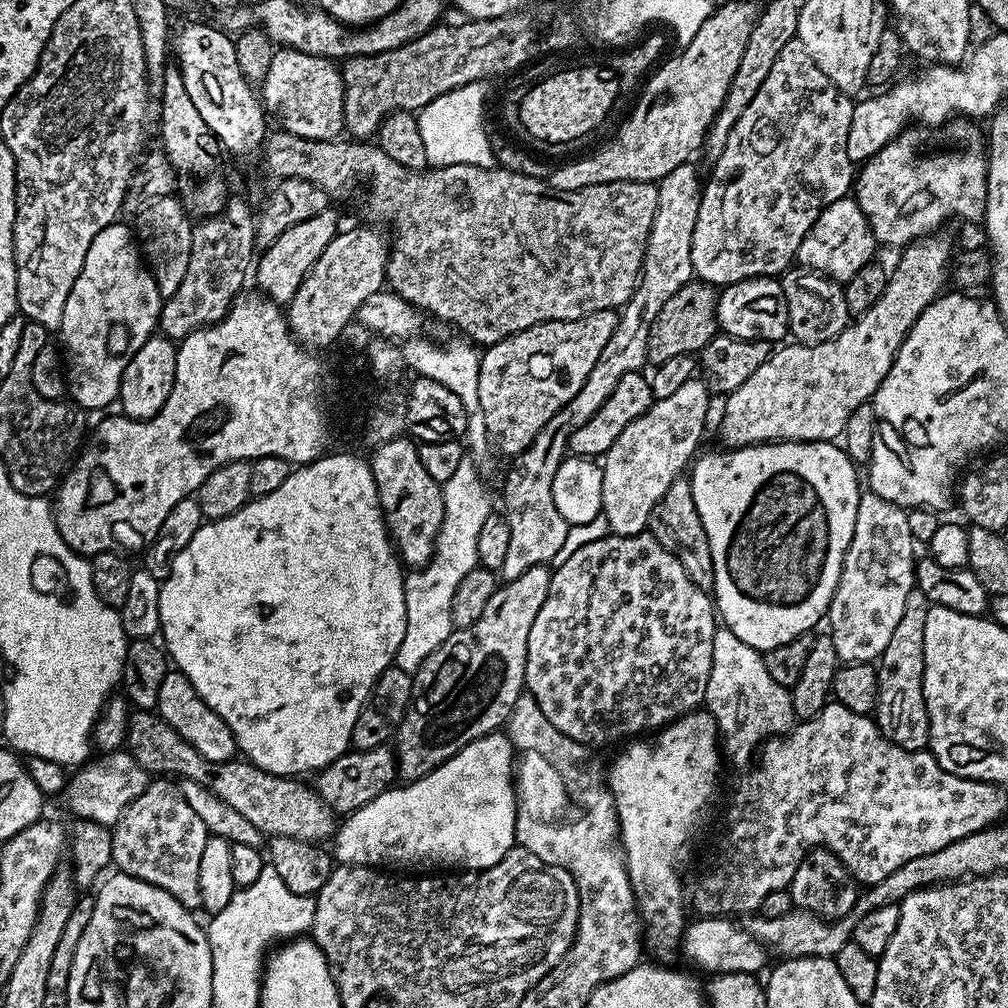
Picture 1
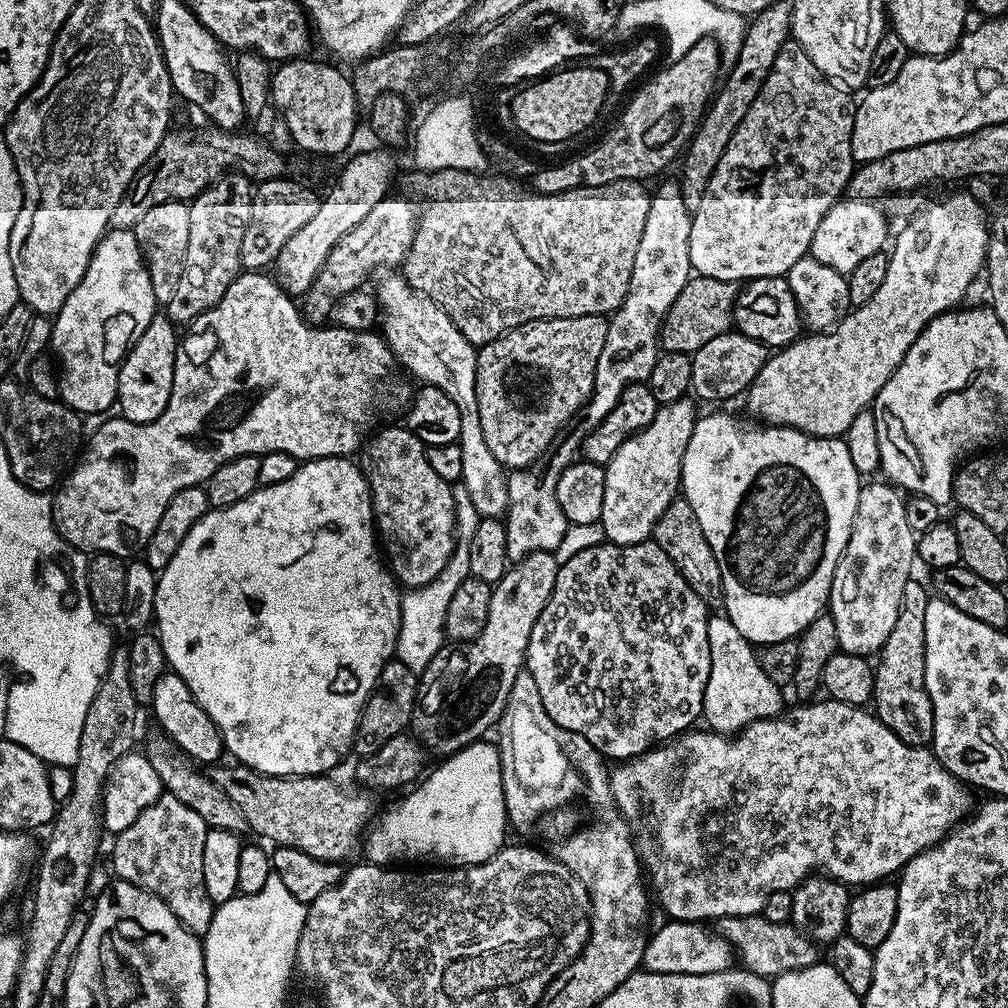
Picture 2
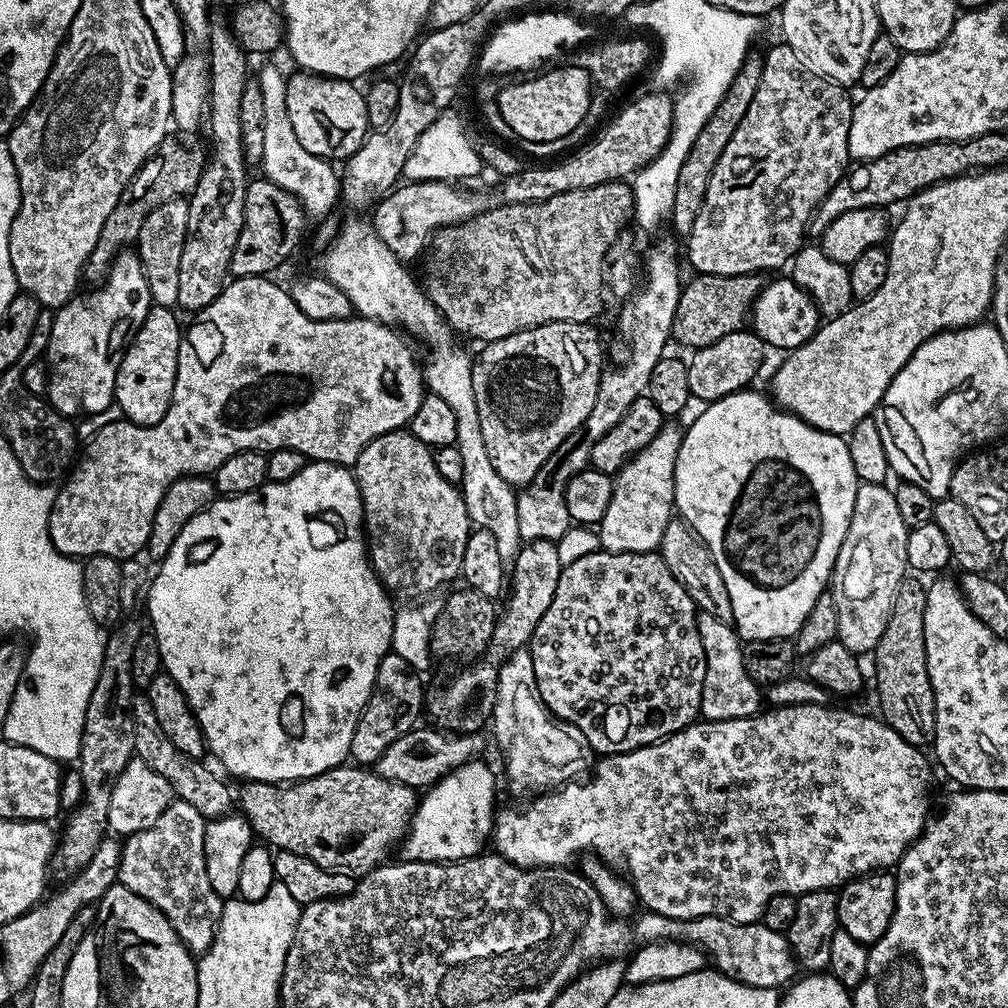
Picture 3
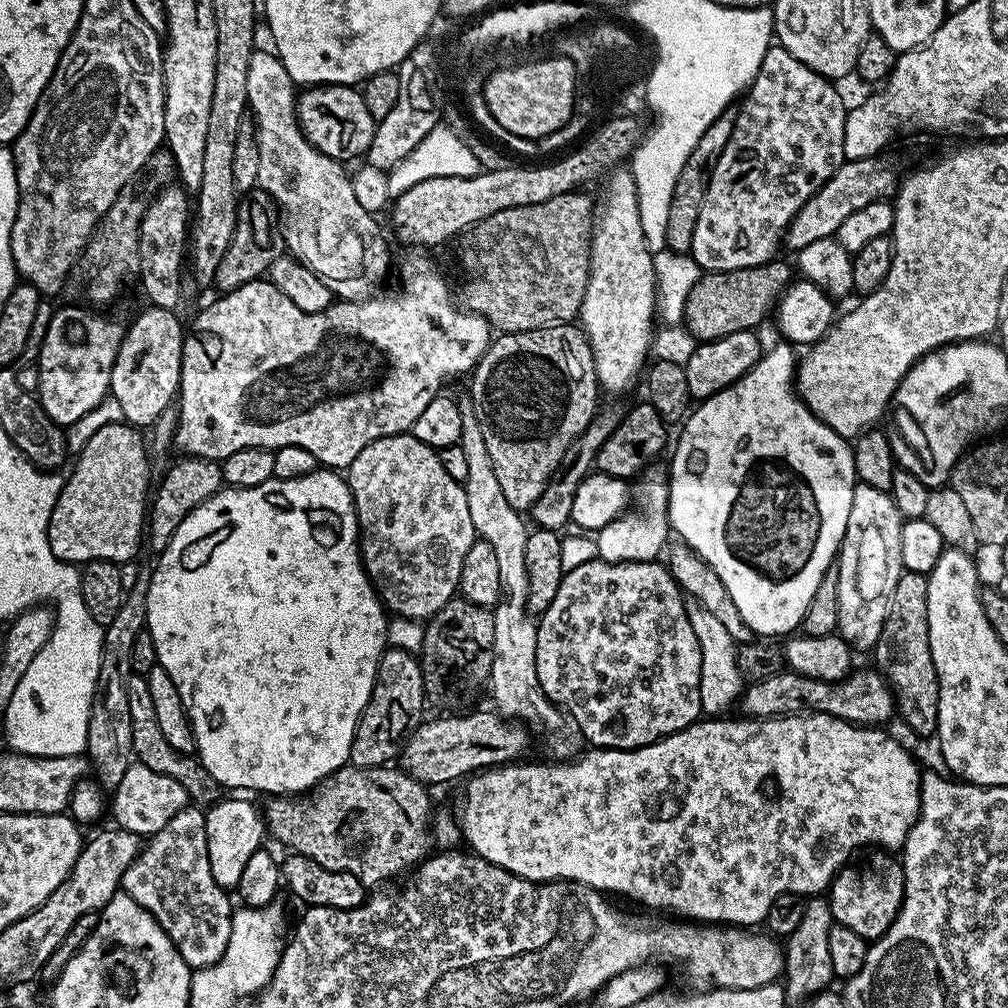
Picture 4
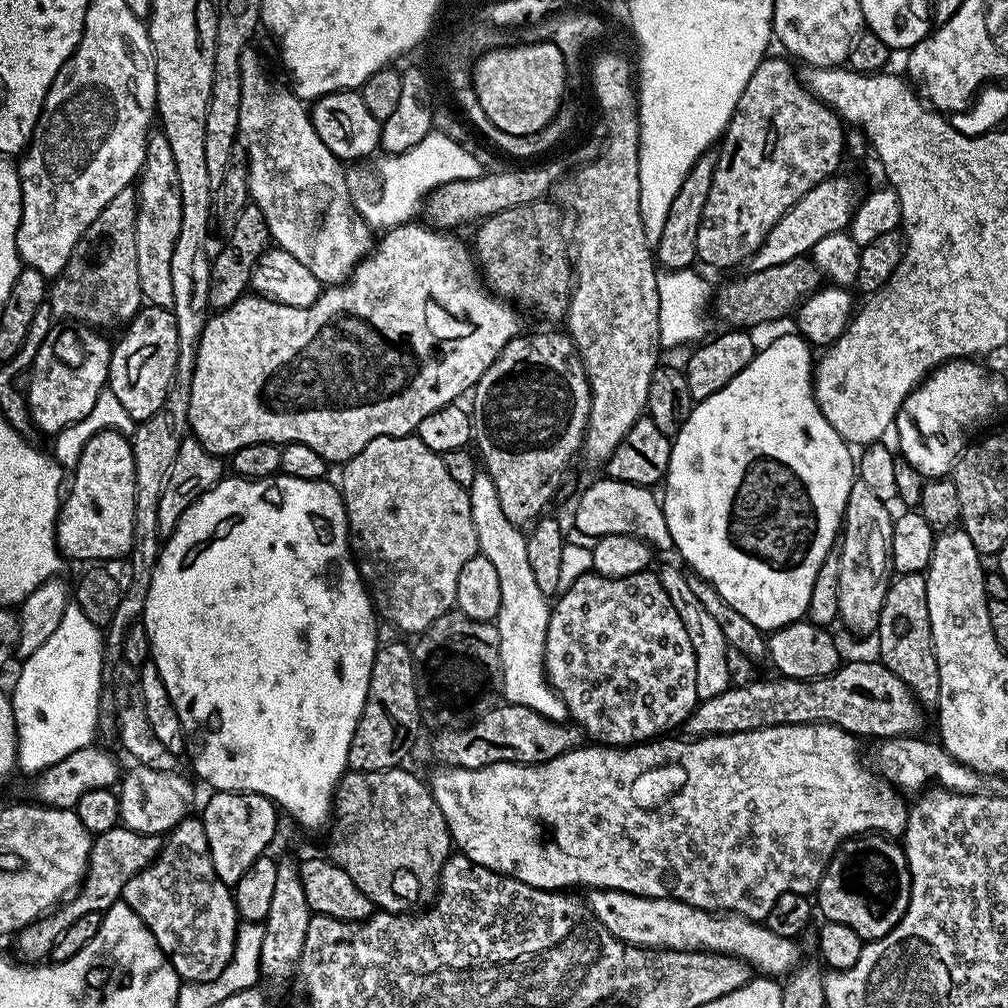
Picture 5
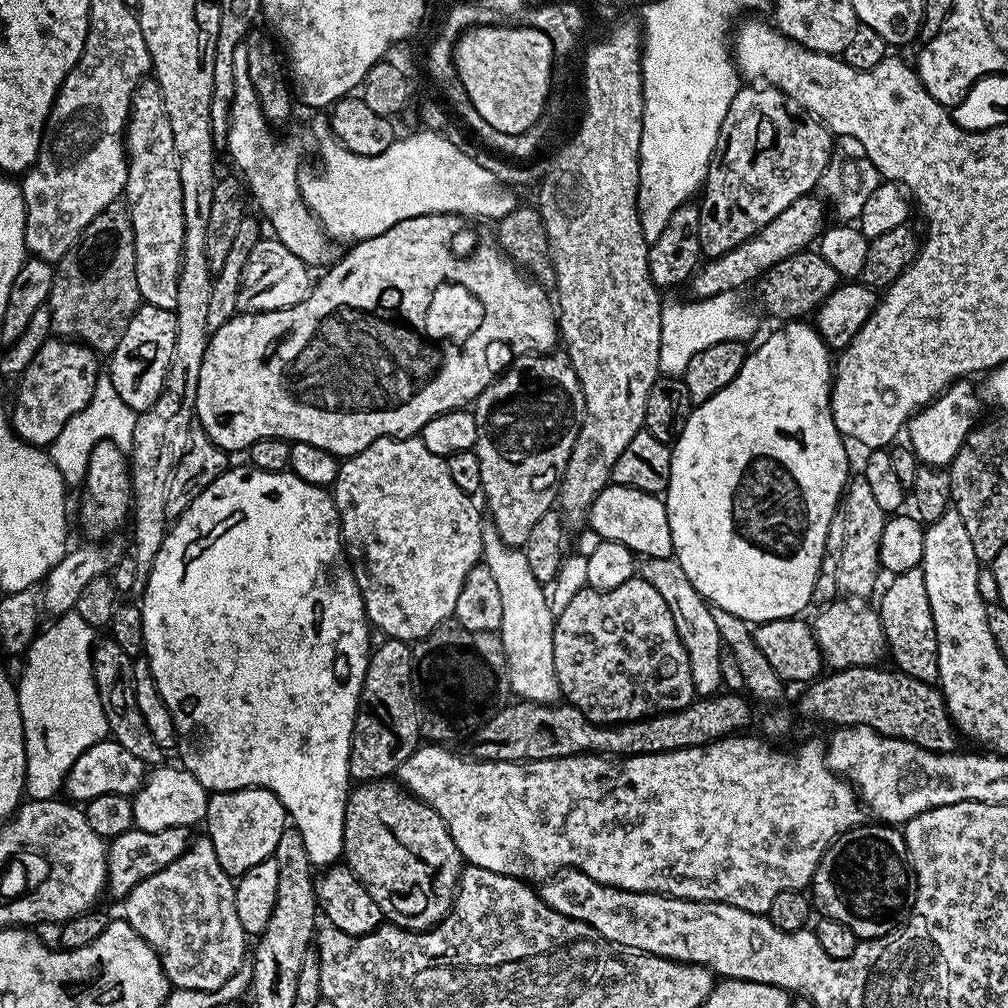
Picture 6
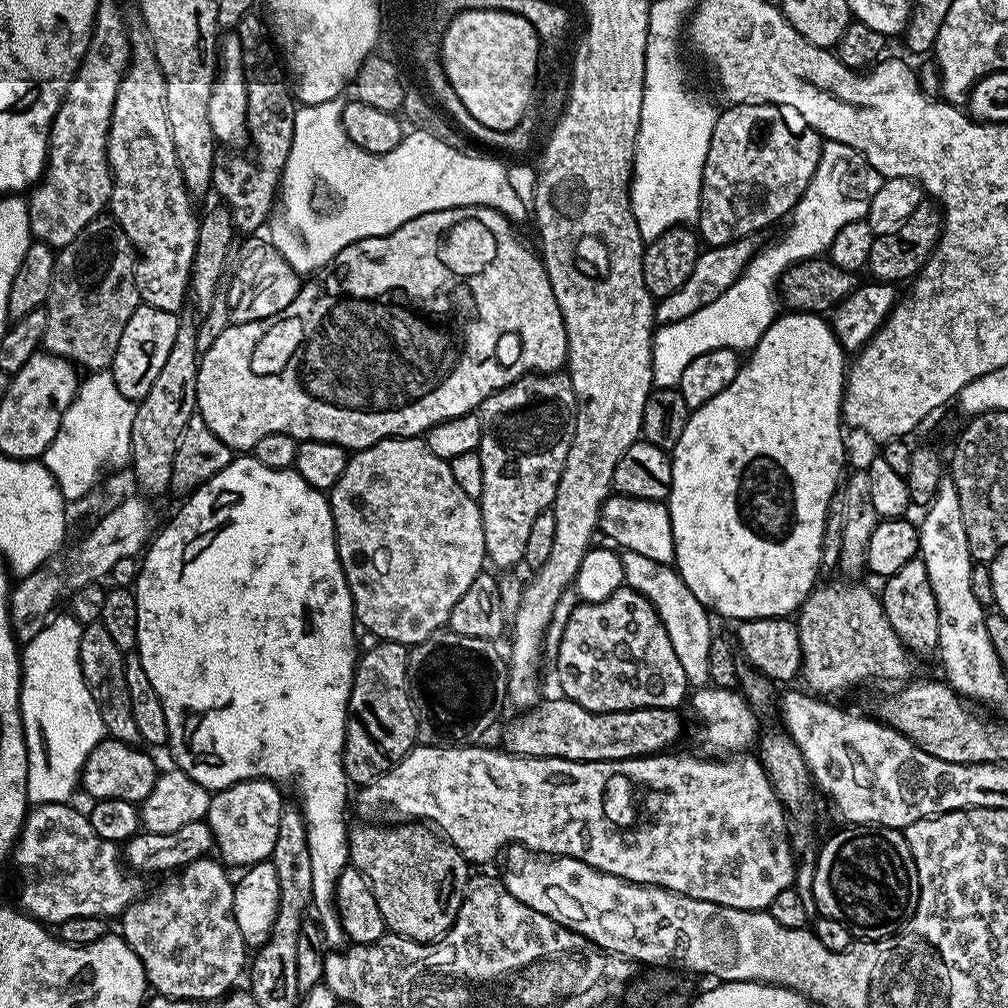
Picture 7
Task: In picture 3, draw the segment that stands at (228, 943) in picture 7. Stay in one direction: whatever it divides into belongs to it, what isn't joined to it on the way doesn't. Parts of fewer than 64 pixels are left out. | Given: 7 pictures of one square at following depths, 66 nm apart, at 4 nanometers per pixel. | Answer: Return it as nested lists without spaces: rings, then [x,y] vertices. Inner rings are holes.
[[[173,799],[170,806],[166,806],[166,810],[162,810],[162,814],[158,814],[158,818],[154,818],[154,822],[150,826],[146,826],[144,830],[138,830],[135,834],[127,837],[123,841],[120,852],[120,874],[119,883],[125,884],[130,890],[134,890],[134,894],[138,894],[142,898],[146,898],[146,902],[153,904],[155,908],[170,922],[170,926],[174,926],[174,930],[178,934],[178,938],[188,947],[188,951],[193,954],[206,953],[208,948],[215,940],[215,936],[219,930],[219,919],[222,918],[222,912],[225,901],[218,894],[214,894],[214,886],[210,886],[210,878],[206,874],[206,854],[204,853],[204,825],[206,821],[202,814],[198,814],[198,810],[194,810],[194,806],[190,806],[186,802]]]

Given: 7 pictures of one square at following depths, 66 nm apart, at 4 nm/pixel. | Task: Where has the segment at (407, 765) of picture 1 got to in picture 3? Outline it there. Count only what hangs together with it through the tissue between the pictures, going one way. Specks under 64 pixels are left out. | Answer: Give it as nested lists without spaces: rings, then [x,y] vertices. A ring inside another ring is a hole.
[[[530,540],[521,543],[520,553],[510,566],[510,591],[507,593],[508,605],[503,605],[499,613],[489,658],[480,658],[469,663],[436,697],[431,697],[427,705],[427,715],[432,715],[437,725],[444,730],[457,732],[480,732],[491,721],[492,711],[496,705],[498,694],[498,678],[500,669],[497,662],[503,661],[507,650],[520,650],[531,641],[538,622],[542,622],[542,614],[550,610],[550,602],[554,602],[554,590],[558,590],[558,578],[562,574],[564,564],[558,562],[558,546],[554,540]]]

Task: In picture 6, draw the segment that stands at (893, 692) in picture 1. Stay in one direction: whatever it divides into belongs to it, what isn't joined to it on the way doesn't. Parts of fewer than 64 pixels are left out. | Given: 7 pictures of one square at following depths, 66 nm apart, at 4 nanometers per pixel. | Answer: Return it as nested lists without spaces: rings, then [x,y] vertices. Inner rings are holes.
[[[924,569],[898,572],[889,580],[892,581],[888,589],[879,593],[878,603],[887,655],[892,655],[891,663],[910,678],[918,678],[927,684],[939,681],[938,638],[934,630],[934,614],[930,610],[930,594],[926,594]]]

